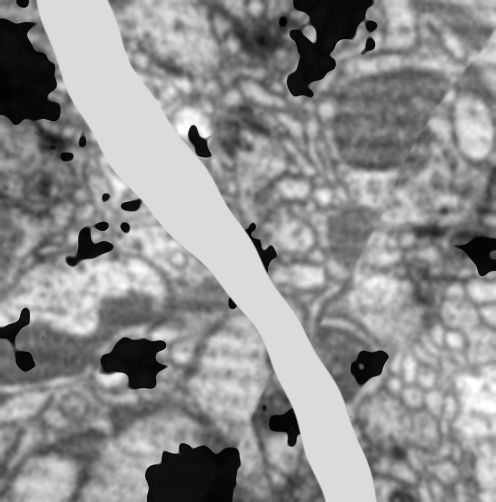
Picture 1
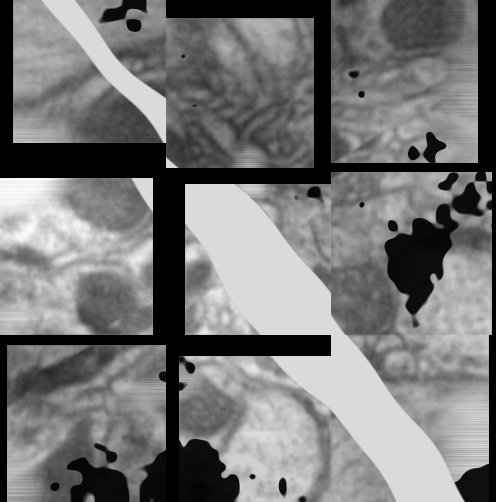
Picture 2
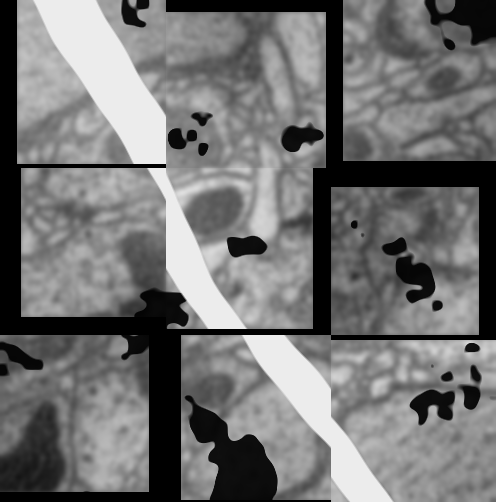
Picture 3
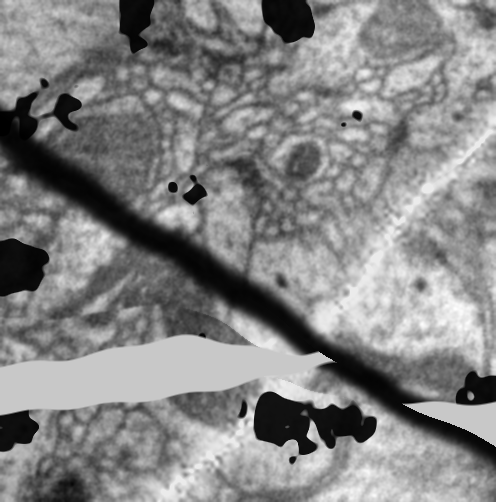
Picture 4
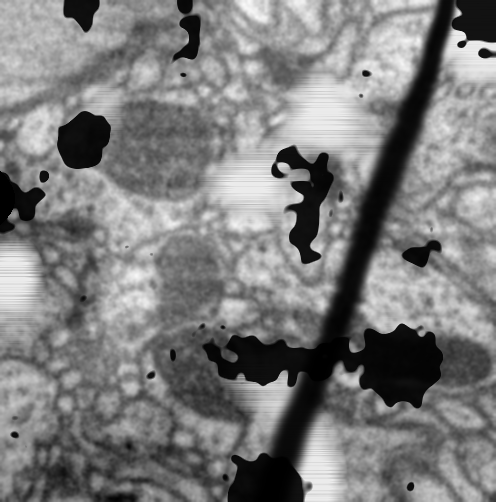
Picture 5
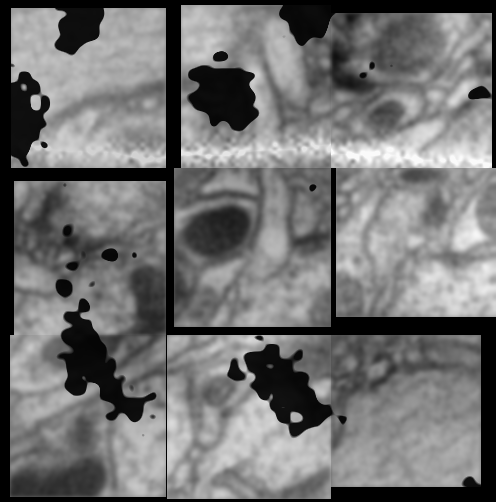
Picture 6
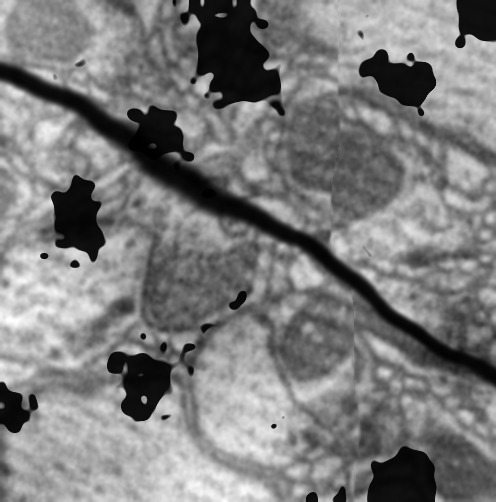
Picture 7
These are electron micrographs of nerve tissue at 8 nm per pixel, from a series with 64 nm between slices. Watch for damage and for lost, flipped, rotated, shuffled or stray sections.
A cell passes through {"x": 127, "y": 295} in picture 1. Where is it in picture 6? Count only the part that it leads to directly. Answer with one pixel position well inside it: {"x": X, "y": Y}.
{"x": 453, "y": 308}

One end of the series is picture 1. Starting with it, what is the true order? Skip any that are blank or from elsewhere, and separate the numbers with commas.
1, 5, 4, 7, 2, 3, 6

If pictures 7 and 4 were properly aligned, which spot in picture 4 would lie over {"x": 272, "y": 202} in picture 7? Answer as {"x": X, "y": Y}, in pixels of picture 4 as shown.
{"x": 165, "y": 208}

